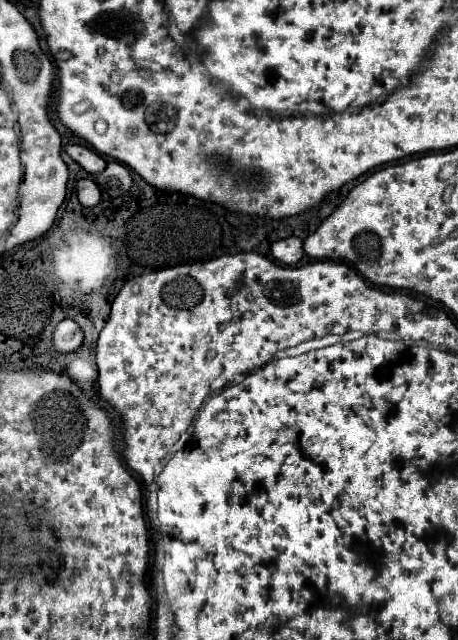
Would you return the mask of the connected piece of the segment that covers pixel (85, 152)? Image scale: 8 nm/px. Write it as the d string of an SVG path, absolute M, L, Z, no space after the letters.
M71 143L71 145L67 145L65 151L67 151L67 155L69 155L75 163L79 163L87 173L99 173L99 171L103 171L103 167L107 165L105 159L103 159L97 151L89 149L89 147L85 147L85 145Z

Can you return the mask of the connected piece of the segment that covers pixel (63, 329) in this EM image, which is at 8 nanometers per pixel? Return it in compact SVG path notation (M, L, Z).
M63 319L53 333L53 349L57 353L73 353L81 347L83 343L83 331L81 327L71 321L71 319Z

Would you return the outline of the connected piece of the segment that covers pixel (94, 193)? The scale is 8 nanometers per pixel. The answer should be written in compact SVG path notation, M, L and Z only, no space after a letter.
M81 179L77 181L77 197L83 207L95 207L101 199L101 193L91 179Z

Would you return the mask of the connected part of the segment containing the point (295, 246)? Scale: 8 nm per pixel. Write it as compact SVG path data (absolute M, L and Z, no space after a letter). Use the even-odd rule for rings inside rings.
M287 237L271 245L271 253L277 261L285 265L297 265L303 257L303 241L297 237Z

